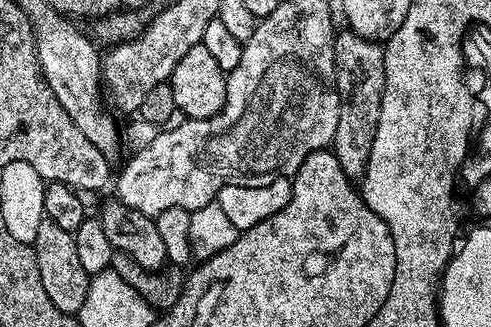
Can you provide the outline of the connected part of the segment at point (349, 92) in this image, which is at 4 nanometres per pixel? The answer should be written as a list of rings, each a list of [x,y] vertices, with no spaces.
[[[342,29],[334,36],[334,76],[340,97],[340,121],[336,121],[332,150],[352,181],[361,180],[366,172],[376,125],[380,125],[380,105],[386,84],[385,56],[381,42],[360,37],[352,30]]]

